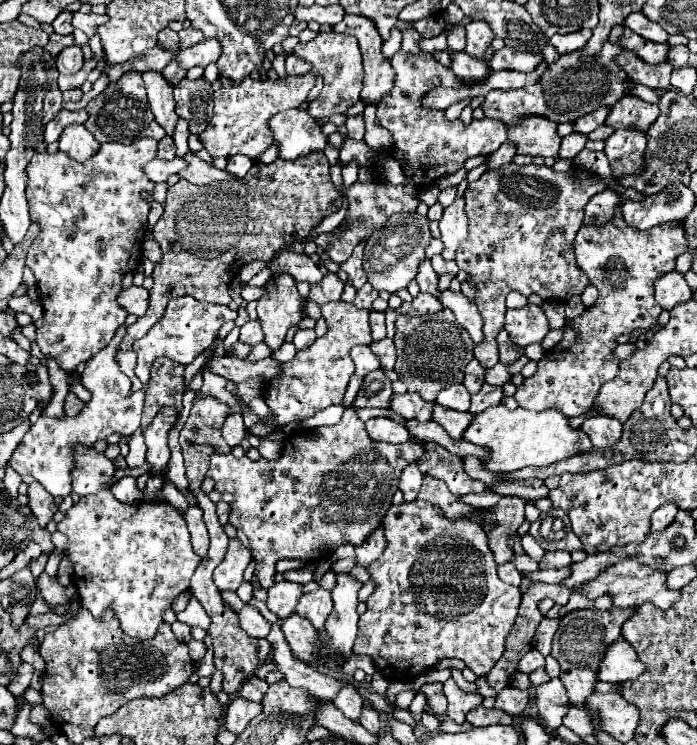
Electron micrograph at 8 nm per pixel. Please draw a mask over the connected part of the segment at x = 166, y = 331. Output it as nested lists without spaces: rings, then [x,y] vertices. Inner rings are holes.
[[[178,297],[176,301],[170,301],[164,317],[154,325],[154,329],[150,329],[142,339],[138,339],[134,343],[134,351],[138,355],[136,375],[146,385],[150,365],[154,363],[156,357],[168,357],[182,365],[192,363],[204,349],[208,349],[214,343],[214,339],[218,337],[218,329],[224,323],[234,321],[236,317],[238,317],[238,313],[230,311],[226,305],[202,303],[202,301],[196,301],[194,297]]]

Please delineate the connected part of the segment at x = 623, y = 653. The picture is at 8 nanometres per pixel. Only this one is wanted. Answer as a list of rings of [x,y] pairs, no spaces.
[[[622,637],[606,649],[606,657],[602,657],[602,665],[598,667],[598,681],[608,683],[624,683],[628,679],[636,679],[644,673],[642,661],[638,661],[636,651]]]

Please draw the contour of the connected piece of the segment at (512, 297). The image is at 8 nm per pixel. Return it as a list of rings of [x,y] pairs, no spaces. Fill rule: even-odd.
[[[518,291],[510,292],[506,297],[506,306],[508,309],[518,309],[524,307],[528,303],[527,297]]]

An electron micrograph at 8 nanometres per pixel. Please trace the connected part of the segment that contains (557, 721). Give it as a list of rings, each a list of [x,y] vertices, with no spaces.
[[[559,677],[552,678],[536,688],[536,695],[540,717],[550,729],[558,729],[571,704],[562,681]]]

